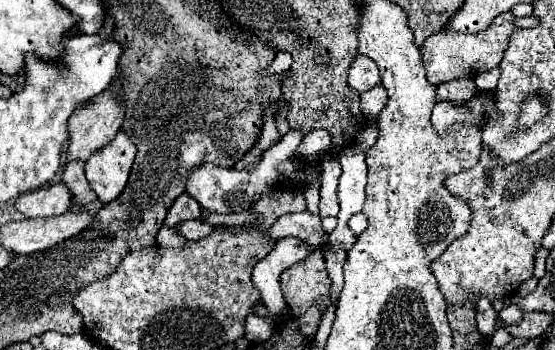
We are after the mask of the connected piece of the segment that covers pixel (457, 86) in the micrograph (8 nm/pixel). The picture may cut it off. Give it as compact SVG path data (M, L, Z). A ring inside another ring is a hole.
M462 78L462 80L450 80L444 82L436 88L436 98L440 100L452 100L452 102L464 102L468 100L472 94L476 92L476 84L470 78ZM472 88L472 90L470 90Z

